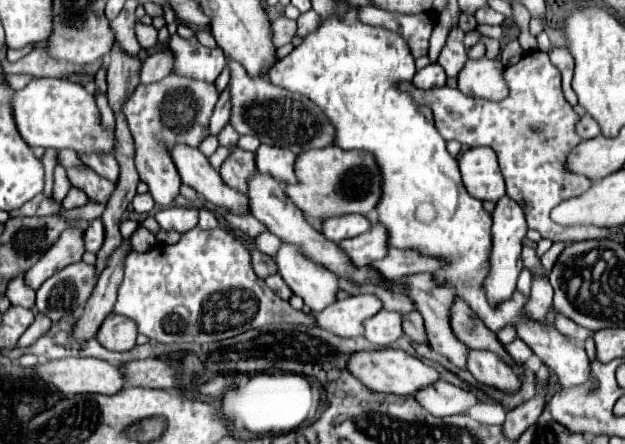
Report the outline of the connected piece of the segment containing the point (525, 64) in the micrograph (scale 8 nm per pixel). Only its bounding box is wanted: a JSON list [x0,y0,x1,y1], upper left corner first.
[399,50,607,244]

